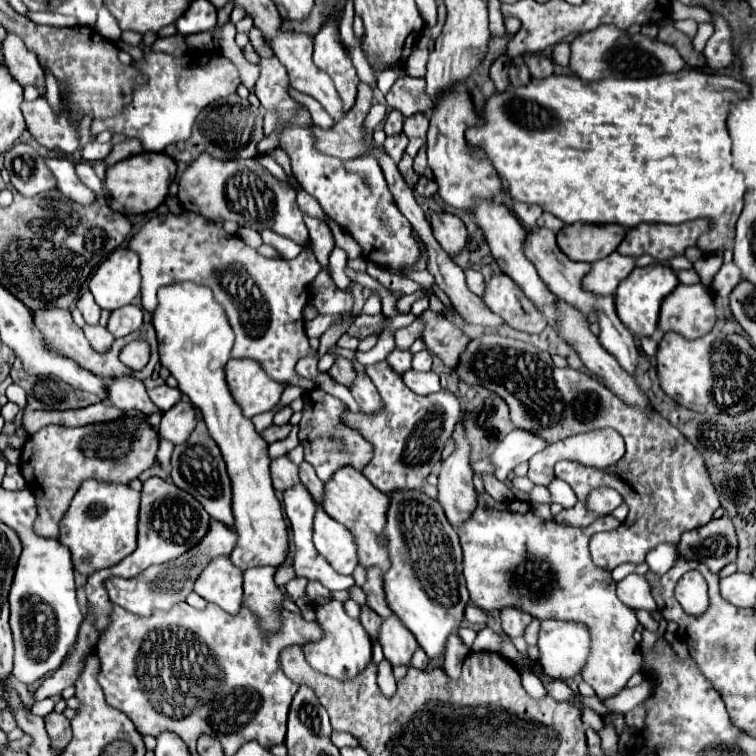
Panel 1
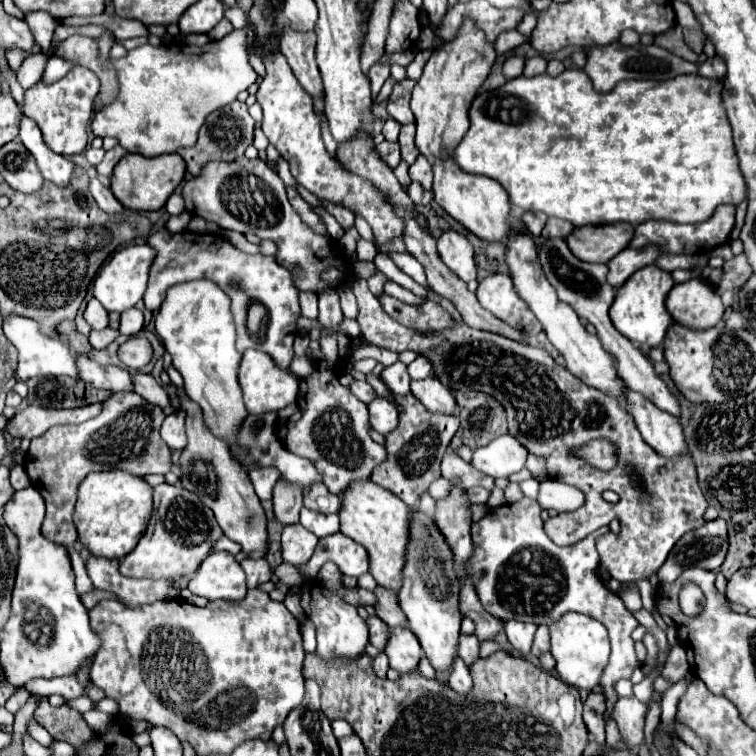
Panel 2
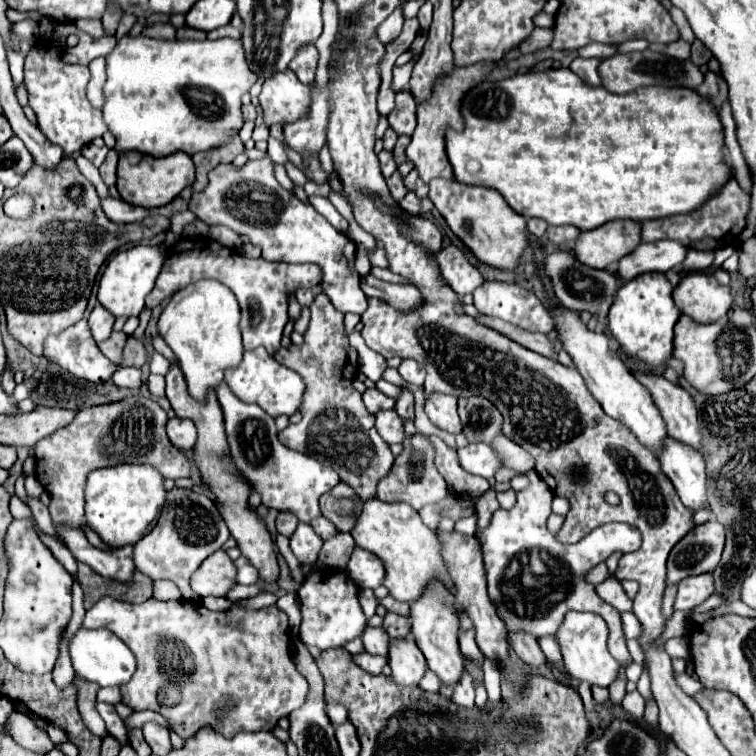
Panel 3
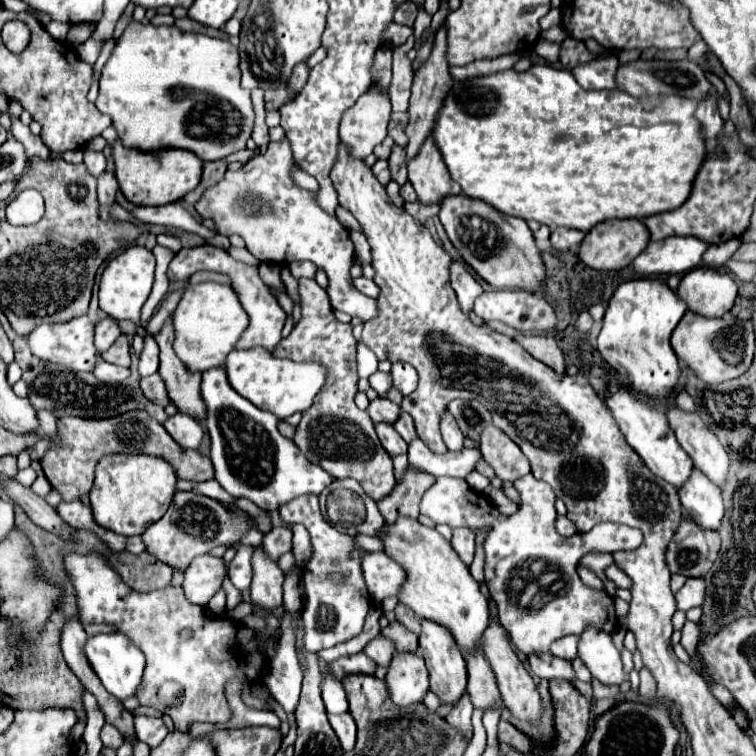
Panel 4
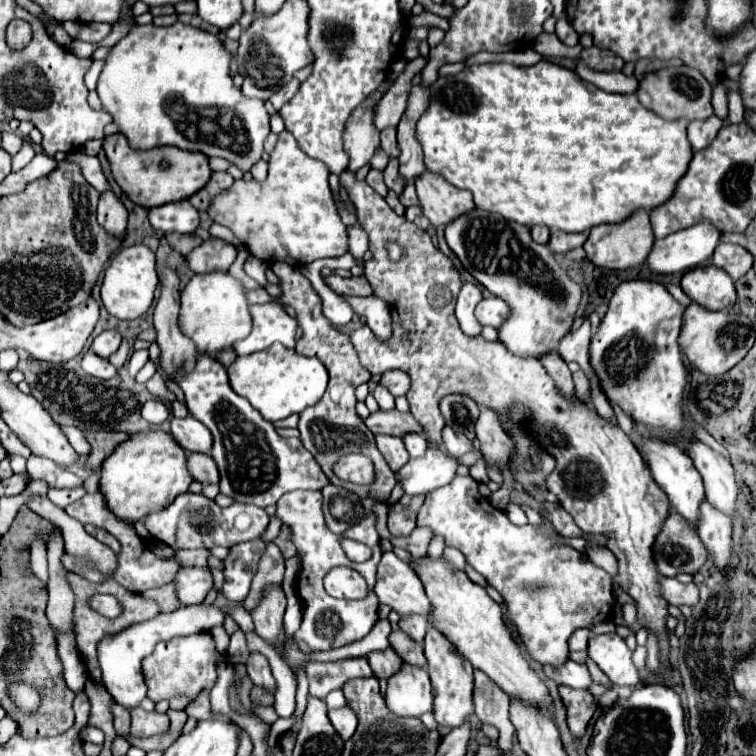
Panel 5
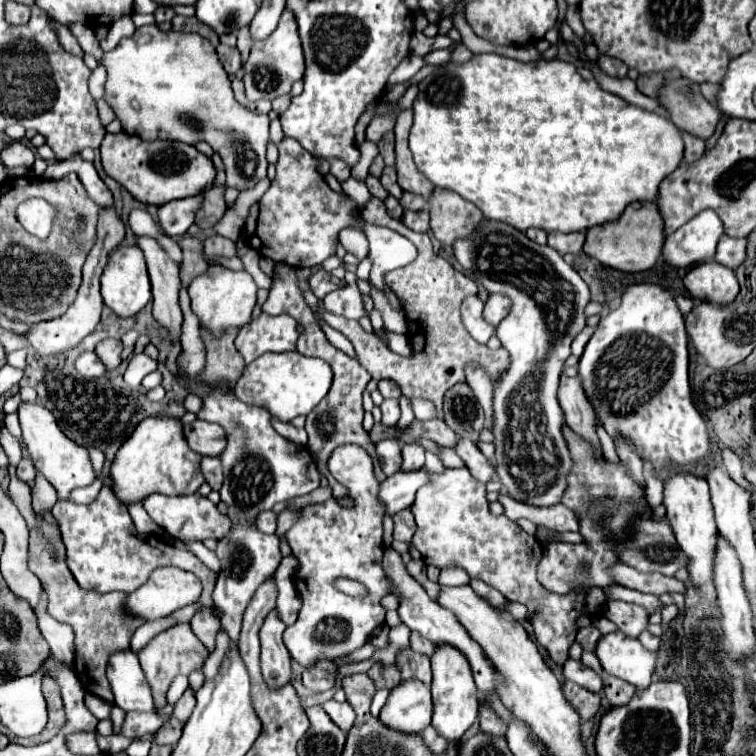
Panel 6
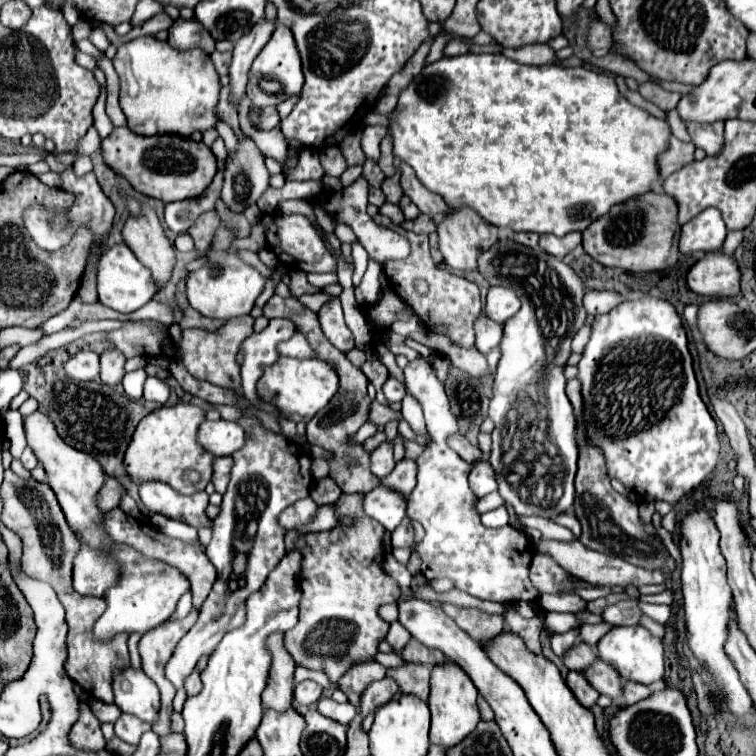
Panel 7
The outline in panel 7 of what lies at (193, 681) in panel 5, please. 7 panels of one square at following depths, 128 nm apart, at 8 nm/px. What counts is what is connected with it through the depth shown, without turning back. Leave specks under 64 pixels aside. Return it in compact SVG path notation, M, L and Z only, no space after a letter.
M192 610L184 620L178 620L178 622L170 622L170 624L160 624L156 628L152 628L150 632L146 632L142 636L142 642L138 644L138 650L140 650L140 658L142 658L142 670L146 672L146 676L150 676L158 690L160 690L160 712L158 712L158 720L156 724L152 726L152 730L158 734L158 736L166 736L170 734L170 712L172 712L172 698L174 698L174 686L168 684L166 676L164 676L164 666L166 662L170 660L176 644L180 642L180 638L196 624L196 618L198 618L198 612Z

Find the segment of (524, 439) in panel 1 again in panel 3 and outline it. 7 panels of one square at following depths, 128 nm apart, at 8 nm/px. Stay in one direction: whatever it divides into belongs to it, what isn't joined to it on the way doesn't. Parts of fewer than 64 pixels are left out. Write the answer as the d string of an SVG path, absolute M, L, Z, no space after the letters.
M468 444L466 448L458 450L458 458L464 470L488 480L492 480L494 474L504 466L496 456L492 444Z

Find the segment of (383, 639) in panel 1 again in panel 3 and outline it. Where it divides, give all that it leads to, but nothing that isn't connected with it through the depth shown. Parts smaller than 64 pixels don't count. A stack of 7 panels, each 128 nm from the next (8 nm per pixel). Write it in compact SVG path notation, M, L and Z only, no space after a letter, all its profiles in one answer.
M398 638L390 642L390 668L392 678L400 686L418 686L424 672L428 670L426 658L416 642L408 638Z

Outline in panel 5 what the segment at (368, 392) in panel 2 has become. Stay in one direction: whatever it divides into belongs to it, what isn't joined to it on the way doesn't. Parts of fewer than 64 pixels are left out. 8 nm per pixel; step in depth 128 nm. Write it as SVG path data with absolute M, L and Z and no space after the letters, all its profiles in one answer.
M378 410L372 412L366 420L366 426L374 434L394 434L394 436L404 436L406 432L420 432L420 424L412 420L410 412L400 412L400 410Z

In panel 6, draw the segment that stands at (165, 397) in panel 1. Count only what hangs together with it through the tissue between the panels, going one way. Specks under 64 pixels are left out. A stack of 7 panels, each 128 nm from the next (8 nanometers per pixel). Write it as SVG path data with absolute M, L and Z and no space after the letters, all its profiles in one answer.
M84 352L78 356L76 360L76 370L84 376L84 378L100 378L104 376L108 370L106 366L100 362L100 358L94 352Z

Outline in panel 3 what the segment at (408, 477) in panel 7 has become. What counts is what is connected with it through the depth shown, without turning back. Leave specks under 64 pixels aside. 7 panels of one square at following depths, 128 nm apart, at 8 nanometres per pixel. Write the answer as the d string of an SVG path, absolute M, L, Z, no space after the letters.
M400 386L400 394L396 398L396 412L402 416L402 420L414 418L414 394L406 386Z

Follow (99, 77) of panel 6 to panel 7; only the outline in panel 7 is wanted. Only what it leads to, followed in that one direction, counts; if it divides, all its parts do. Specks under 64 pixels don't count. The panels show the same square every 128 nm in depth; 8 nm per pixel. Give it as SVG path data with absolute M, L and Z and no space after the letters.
M102 84L102 86L100 86L100 96L98 96L96 104L94 104L94 126L96 126L96 130L100 132L100 138L106 138L106 136L114 130L110 118L108 118L106 112L104 112L104 106L106 106L106 94L108 94L106 84Z

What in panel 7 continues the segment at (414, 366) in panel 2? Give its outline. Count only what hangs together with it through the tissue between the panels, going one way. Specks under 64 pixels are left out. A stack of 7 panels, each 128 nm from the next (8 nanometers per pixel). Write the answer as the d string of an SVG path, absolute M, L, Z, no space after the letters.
M388 376L386 384L384 384L384 394L386 394L388 402L402 402L406 390L404 390L404 384L400 380L396 380L394 376Z

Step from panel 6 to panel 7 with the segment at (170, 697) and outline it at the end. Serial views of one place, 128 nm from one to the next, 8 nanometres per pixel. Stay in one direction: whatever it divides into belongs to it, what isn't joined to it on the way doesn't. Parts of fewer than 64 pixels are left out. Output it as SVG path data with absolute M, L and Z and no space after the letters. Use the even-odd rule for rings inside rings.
M244 412L236 422L244 428L246 442L238 452L232 454L234 466L230 470L228 490L224 492L224 500L220 506L222 510L214 520L214 538L206 548L206 556L218 568L218 580L214 582L214 588L200 610L198 622L180 640L174 656L166 664L166 678L174 684L176 690L184 686L184 678L190 676L196 662L202 656L210 656L214 652L226 632L236 630L244 624L248 596L260 590L266 576L286 554L286 530L276 524L276 516L288 504L306 498L314 484L310 472L312 458L308 456L308 450L304 446L264 428L262 422L250 412ZM238 554L246 556L246 568L240 574L236 574L232 566Z

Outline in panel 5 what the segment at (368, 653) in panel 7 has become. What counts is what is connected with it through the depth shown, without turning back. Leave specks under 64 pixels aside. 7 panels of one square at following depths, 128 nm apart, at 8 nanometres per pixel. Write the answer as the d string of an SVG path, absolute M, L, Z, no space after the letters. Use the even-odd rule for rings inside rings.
M360 454L344 456L344 460L340 460L336 464L334 472L340 472L340 478L352 480L356 484L370 484L372 476L374 476L372 462L368 462L366 456L360 456ZM296 490L296 492L284 494L276 502L276 516L292 528L294 544L298 548L298 556L300 556L300 562L302 562L302 572L300 572L300 578L298 578L298 594L300 594L302 604L304 604L304 616L302 616L302 626L296 632L296 638L304 640L310 650L340 648L340 646L346 646L346 644L352 644L352 642L364 638L378 620L378 598L376 598L372 588L374 588L374 582L376 582L376 566L380 562L382 550L378 546L380 536L374 528L374 522L376 522L374 510L366 510L362 514L360 524L354 524L342 536L338 536L338 534L330 532L326 522L324 522L322 494L320 492L300 492L300 490ZM340 538L352 538L352 540L364 542L368 548L372 548L372 558L362 562L362 564L352 562L342 550ZM334 566L350 566L356 572L360 572L368 582L368 596L362 598L362 600L332 598L324 590L322 580L328 574L328 570L332 570Z

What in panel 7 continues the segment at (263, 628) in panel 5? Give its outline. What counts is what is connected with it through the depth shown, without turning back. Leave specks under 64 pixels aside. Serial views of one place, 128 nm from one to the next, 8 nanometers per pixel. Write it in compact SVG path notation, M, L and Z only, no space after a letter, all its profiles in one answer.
M280 632L270 634L266 644L272 656L272 664L268 672L268 684L262 692L262 704L264 708L276 708L278 712L284 712L284 708L290 708L290 704L294 702L292 692L294 692L296 664L292 656L286 652Z

